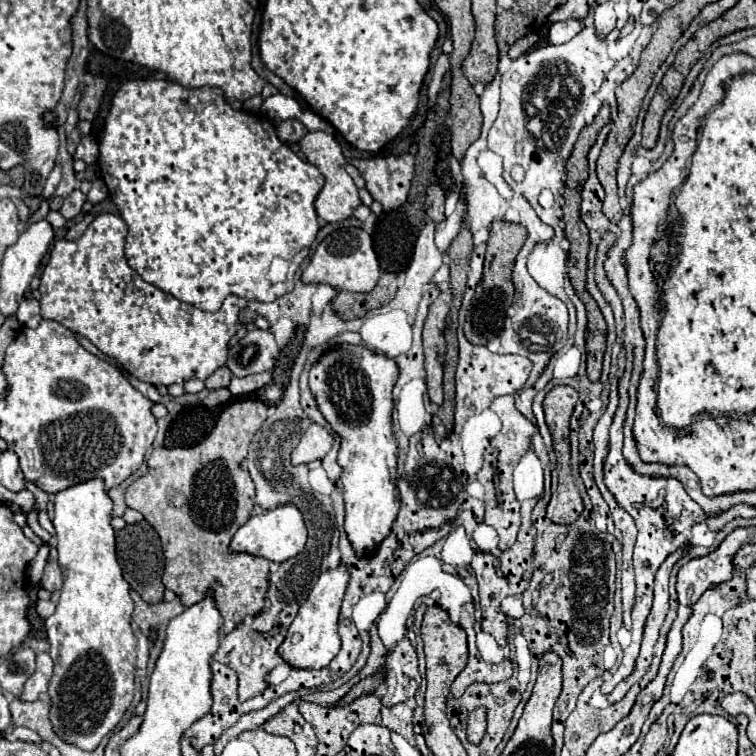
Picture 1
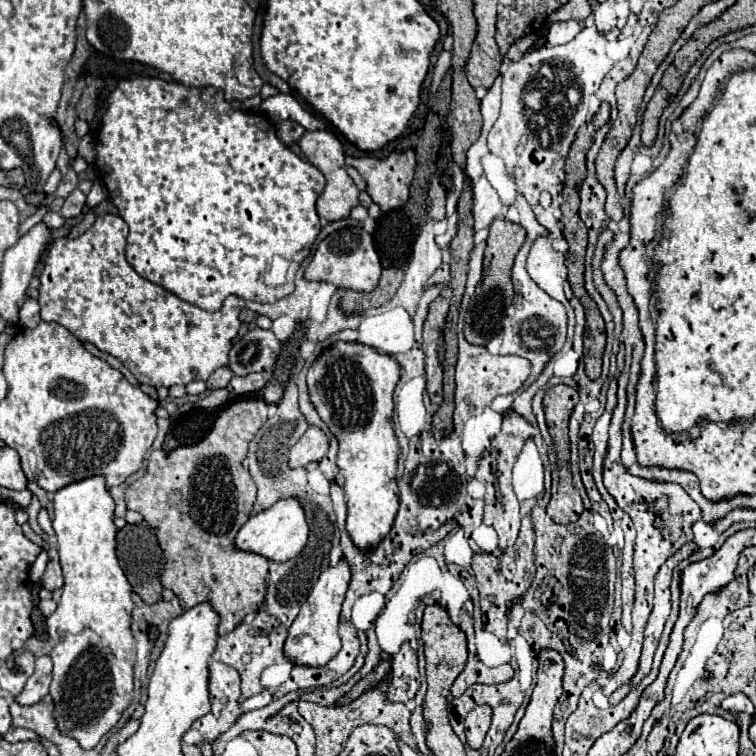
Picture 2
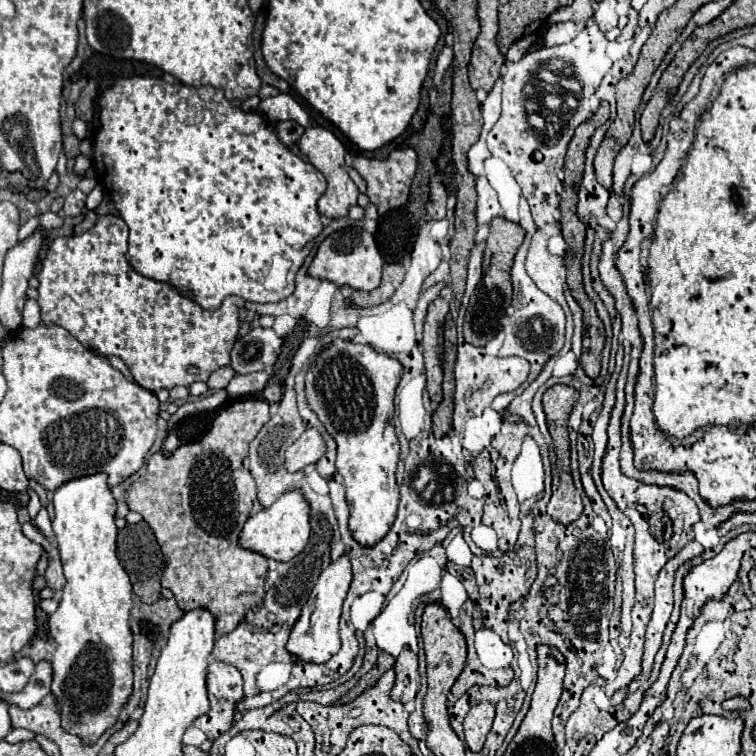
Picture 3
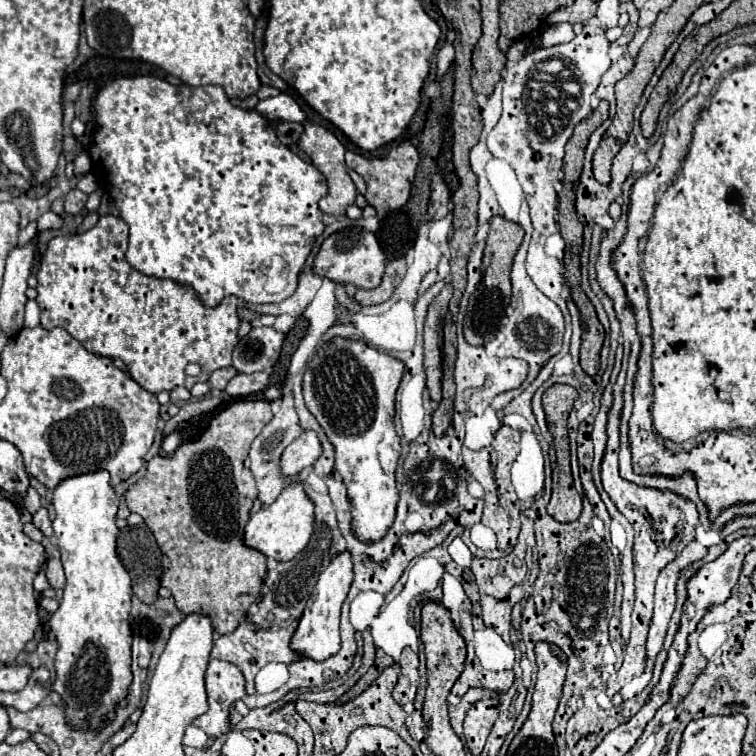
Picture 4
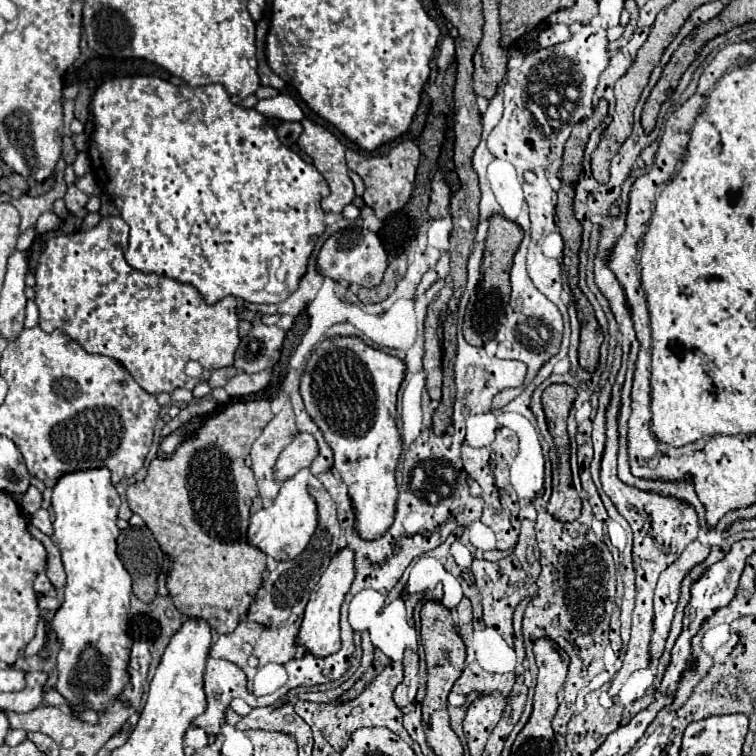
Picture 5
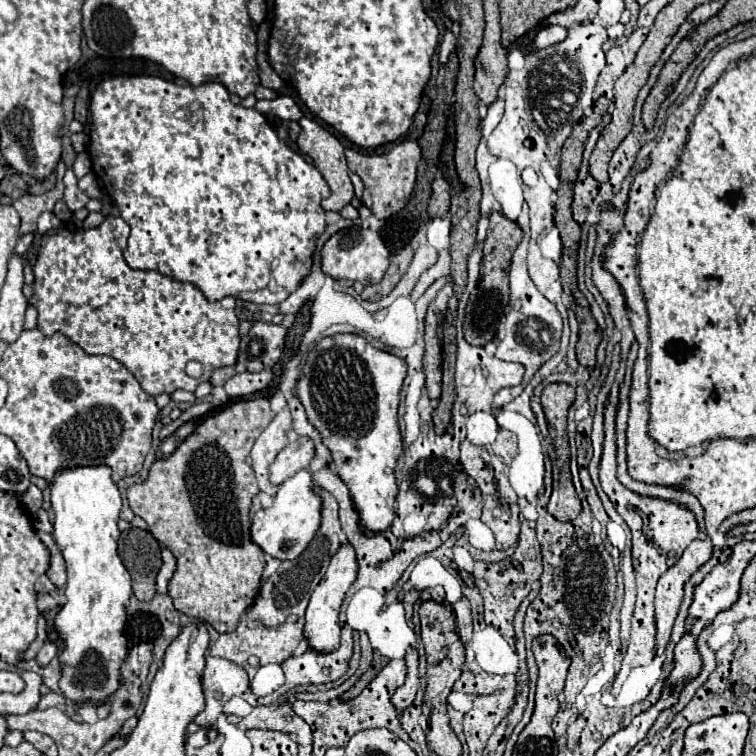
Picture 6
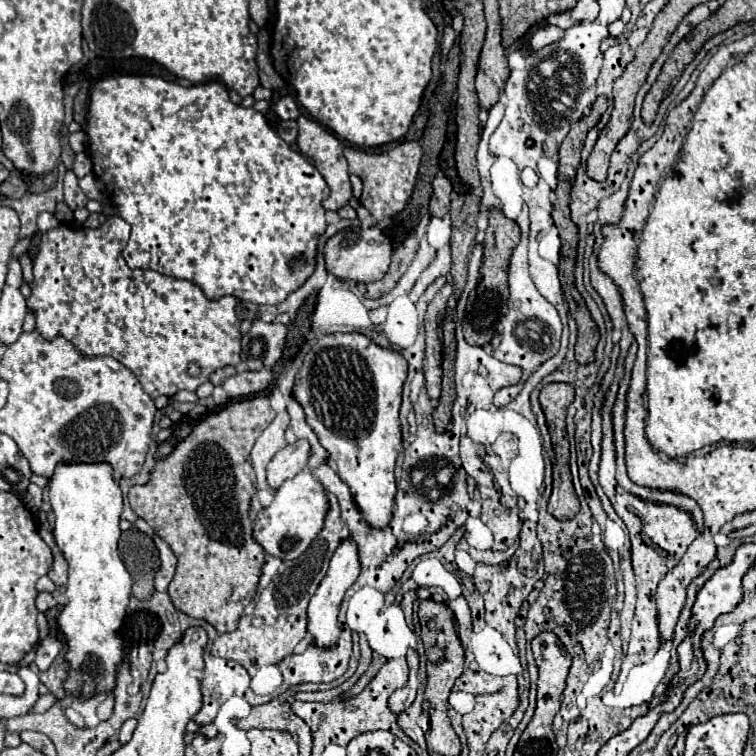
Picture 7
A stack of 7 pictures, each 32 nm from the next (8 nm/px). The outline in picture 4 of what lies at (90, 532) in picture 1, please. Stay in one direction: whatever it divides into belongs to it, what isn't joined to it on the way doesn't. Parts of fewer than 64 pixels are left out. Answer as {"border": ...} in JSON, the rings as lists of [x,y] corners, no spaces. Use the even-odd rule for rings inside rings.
{"border":[[[96,470],[88,474],[68,476],[56,488],[52,496],[52,506],[56,518],[52,522],[54,536],[58,542],[58,550],[62,554],[62,564],[66,572],[66,586],[60,608],[50,618],[50,628],[58,640],[56,652],[56,682],[52,690],[56,690],[66,702],[66,716],[70,724],[78,728],[100,728],[102,716],[114,710],[114,706],[126,696],[126,690],[132,682],[130,672],[130,652],[132,652],[132,634],[130,634],[130,598],[132,598],[132,582],[130,574],[122,566],[116,554],[116,512],[118,512],[118,496],[110,486],[108,470]],[[92,714],[94,720],[88,722],[86,716]]]}

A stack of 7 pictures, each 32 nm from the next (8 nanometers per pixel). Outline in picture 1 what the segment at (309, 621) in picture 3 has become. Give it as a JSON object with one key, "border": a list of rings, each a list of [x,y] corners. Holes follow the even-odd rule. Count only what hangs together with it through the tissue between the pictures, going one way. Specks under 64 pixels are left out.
{"border":[[[340,564],[334,570],[322,572],[316,586],[312,588],[308,600],[300,606],[298,616],[288,628],[288,636],[280,646],[280,656],[294,668],[326,668],[330,660],[340,652],[340,636],[338,636],[338,614],[340,604],[348,586],[350,574],[346,564]]]}

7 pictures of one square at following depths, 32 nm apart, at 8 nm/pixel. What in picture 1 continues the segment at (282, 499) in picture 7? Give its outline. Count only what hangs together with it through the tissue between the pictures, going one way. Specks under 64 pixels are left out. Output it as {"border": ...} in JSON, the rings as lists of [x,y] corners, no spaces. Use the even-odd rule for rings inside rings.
{"border":[[[286,502],[286,504],[278,504],[272,510],[264,510],[258,516],[250,516],[250,520],[232,538],[230,550],[262,556],[262,558],[268,558],[270,562],[284,562],[304,550],[306,538],[308,538],[308,530],[306,530],[302,512],[292,502]]]}

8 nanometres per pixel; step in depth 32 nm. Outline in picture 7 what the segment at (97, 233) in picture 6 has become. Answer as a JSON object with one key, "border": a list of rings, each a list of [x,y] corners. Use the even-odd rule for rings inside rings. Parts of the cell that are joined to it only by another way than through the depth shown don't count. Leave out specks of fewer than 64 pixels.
{"border":[[[110,216],[98,228],[78,228],[78,230],[72,230],[72,228],[62,224],[62,226],[52,228],[52,230],[42,234],[42,242],[40,242],[40,248],[38,248],[38,254],[34,258],[34,266],[32,266],[34,280],[28,284],[30,290],[32,290],[32,294],[28,298],[28,310],[36,316],[36,332],[40,332],[44,340],[52,340],[56,336],[64,336],[86,358],[110,356],[110,358],[118,360],[120,364],[124,364],[128,370],[132,370],[136,374],[136,378],[144,386],[144,392],[150,398],[158,398],[162,394],[164,396],[174,396],[180,390],[196,390],[200,384],[204,384],[210,378],[208,372],[214,372],[216,368],[224,368],[224,366],[238,366],[242,362],[240,360],[240,338],[242,338],[242,334],[240,334],[240,320],[236,318],[236,312],[234,312],[236,298],[222,296],[220,300],[210,300],[210,298],[204,296],[200,286],[190,282],[190,280],[170,278],[170,276],[158,274],[154,270],[132,270],[132,268],[128,268],[128,264],[122,258],[122,250],[124,250],[126,242],[128,242],[128,236],[130,236],[130,224],[124,222],[120,216]],[[190,362],[196,362],[200,366],[200,370],[202,370],[200,376],[190,376],[188,374],[188,364]]]}

